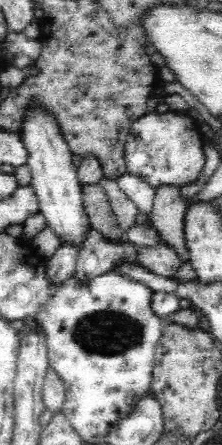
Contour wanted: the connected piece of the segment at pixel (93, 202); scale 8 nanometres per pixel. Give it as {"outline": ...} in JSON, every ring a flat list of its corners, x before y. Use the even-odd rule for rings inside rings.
{"outline":[[94,183,94,185,82,185,81,188,85,213,89,216,91,227,98,230,110,242,118,244,124,241,125,235,120,230,108,194,102,186]]}

